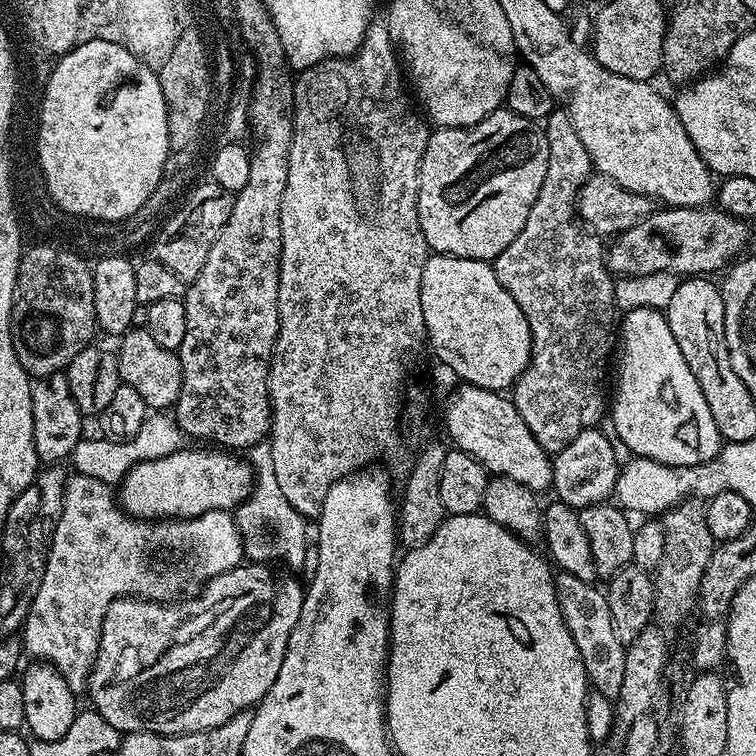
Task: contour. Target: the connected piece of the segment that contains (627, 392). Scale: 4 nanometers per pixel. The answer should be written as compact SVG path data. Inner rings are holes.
M659 308L627 309L618 324L618 356L619 352L620 369L614 372L616 393L610 396L610 422L629 453L641 460L657 460L670 466L694 466L713 460L722 447L720 431L714 426L706 398L702 398L698 378L694 378L686 358L682 358L682 350L678 350L667 315Z

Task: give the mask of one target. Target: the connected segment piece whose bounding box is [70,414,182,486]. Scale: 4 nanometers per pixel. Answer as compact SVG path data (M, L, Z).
M152 414L142 422L138 434L129 436L127 440L113 440L111 438L99 438L100 440L88 440L82 438L78 446L74 446L70 457L75 471L81 476L98 478L103 484L109 486L119 485L133 466L147 460L166 458L170 454L180 451L182 447L182 433L175 419L168 414Z

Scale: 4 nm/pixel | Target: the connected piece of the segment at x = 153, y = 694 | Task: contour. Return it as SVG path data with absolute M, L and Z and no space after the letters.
M241 562L236 567L218 574L213 580L209 580L191 598L184 598L179 602L142 600L134 596L123 596L121 600L115 600L110 610L106 610L106 618L100 627L100 641L92 663L92 672L88 675L86 696L92 699L91 707L94 711L121 734L156 732L159 736L181 736L187 732L201 732L210 730L214 726L222 726L222 722L259 704L260 699L270 690L270 686L274 686L274 678L278 678L278 670L282 670L282 658L290 642L290 630L294 630L294 622L298 622L298 614L302 614L305 590L305 585L299 584L294 577L272 576L271 570L263 568L262 564Z

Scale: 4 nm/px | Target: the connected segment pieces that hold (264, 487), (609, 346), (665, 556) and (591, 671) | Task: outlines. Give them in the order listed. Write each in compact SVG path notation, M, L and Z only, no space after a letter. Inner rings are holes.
M261 442L249 449L248 460L254 473L254 483L251 494L234 510L235 521L241 533L254 531L260 522L276 522L274 536L270 544L271 554L292 568L300 568L304 559L310 556L310 528L306 525L306 517L298 514L286 501L282 490L278 487L278 478L274 475L273 458L270 454L269 443Z
M563 110L553 111L552 115L548 117L546 135L548 137L548 149L550 150L550 158L546 166L546 182L542 182L542 190L538 190L538 198L530 210L530 218L526 218L526 226L520 231L518 238L514 238L514 242L510 242L510 246L506 246L506 250L502 250L502 254L496 256L494 267L498 274L498 282L502 282L502 286L506 286L506 290L510 294L510 298L514 298L514 302L518 302L518 306L530 326L530 334L532 335L532 357L528 363L528 368L512 385L510 399L512 405L518 410L518 414L522 414L522 422L526 422L526 426L530 426L530 434L534 434L538 446L542 446L542 450L546 453L555 454L561 452L566 446L570 446L570 442L574 442L574 438L578 438L578 434L582 434L582 430L597 427L605 419L606 392L604 396L604 379L607 376L609 379L610 376L608 355L611 352L613 355L614 352L614 329L618 324L618 309L616 307L614 276L606 267L605 241L597 233L585 227L578 219L577 204L580 198L580 187L587 182L588 177L593 175L594 172L590 154L586 152L586 146L582 146L582 138L578 136L578 130L574 130L568 113Z
M689 498L663 513L662 523L666 546L662 550L662 562L654 570L656 585L654 616L657 621L661 620L659 623L665 629L668 629L678 627L691 612L692 607L694 609L697 607L700 580L704 577L706 562L710 562L714 541L710 528L706 526L706 511L695 499Z
M557 571L556 597L562 610L562 618L570 630L570 638L574 638L574 646L578 646L578 654L582 654L582 666L588 675L589 685L610 701L616 701L622 690L622 674L626 670L625 644L614 634L614 618L610 618L610 602L603 591L596 589L593 582L582 582L582 578L574 578L574 574Z

